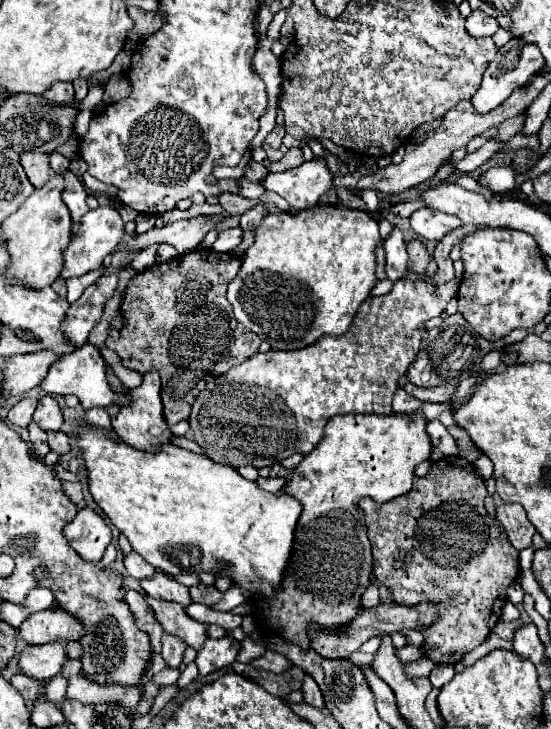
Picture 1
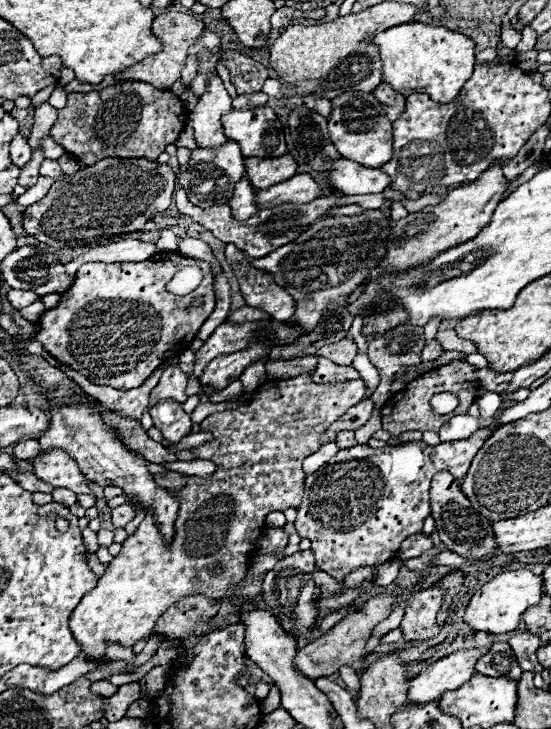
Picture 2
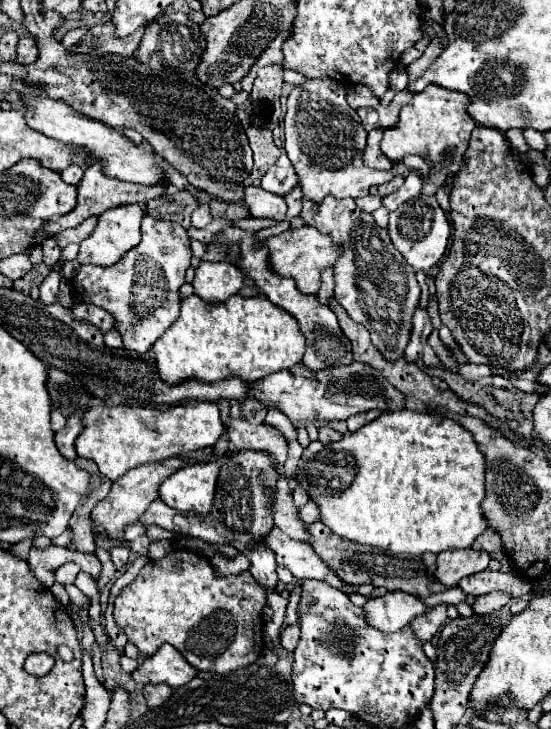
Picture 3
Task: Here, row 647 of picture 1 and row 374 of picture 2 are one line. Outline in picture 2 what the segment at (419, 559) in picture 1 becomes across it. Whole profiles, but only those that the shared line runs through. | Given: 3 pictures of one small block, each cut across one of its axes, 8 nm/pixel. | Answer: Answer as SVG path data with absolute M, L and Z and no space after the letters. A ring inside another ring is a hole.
M454 360L446 366L438 366L430 372L426 372L424 376L412 380L404 390L396 392L392 398L388 398L388 402L384 404L382 408L382 430L390 432L392 436L400 436L404 432L412 432L412 430L420 430L420 432L426 432L426 430L432 430L432 432L438 432L440 426L444 422L448 422L448 418L456 416L456 414L466 414L468 412L468 406L472 406L478 390L480 390L480 380L476 378L476 366L464 362L464 360ZM438 392L454 392L460 400L458 408L452 412L452 414L444 414L444 416L438 416L432 412L430 408L430 396L438 394Z

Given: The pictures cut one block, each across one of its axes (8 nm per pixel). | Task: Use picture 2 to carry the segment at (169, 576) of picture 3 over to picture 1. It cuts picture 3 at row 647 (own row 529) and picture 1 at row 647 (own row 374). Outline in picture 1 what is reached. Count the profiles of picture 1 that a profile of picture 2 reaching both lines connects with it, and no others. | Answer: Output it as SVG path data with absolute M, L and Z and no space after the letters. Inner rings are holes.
M378 414L330 418L318 446L304 456L282 488L284 494L302 504L302 514L280 588L272 596L254 598L256 616L272 634L308 650L312 642L308 628L334 632L354 620L372 574L372 546L358 500L370 496L384 504L406 494L412 490L416 464L428 460L430 452L426 420L420 414L412 418L400 414L388 418Z

